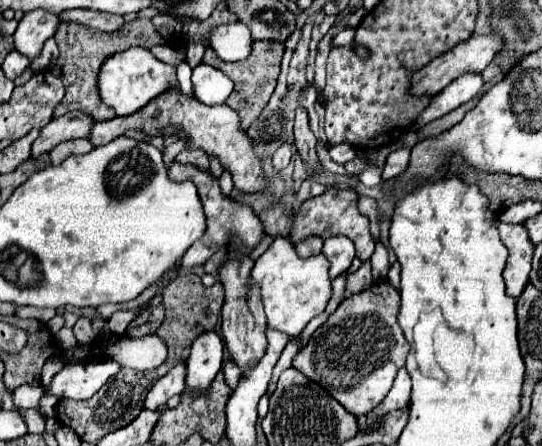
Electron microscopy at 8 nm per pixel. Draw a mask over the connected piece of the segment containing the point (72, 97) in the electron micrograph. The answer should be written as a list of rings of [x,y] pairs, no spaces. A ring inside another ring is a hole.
[[[135,18],[131,22],[127,22],[119,32],[107,34],[107,32],[95,32],[93,28],[87,28],[83,24],[61,24],[59,32],[55,34],[55,42],[59,48],[59,64],[55,64],[53,68],[53,76],[61,78],[65,84],[65,98],[61,100],[61,104],[55,108],[53,118],[59,118],[71,110],[79,110],[79,112],[87,112],[87,116],[93,116],[95,122],[99,120],[107,120],[107,118],[115,118],[115,110],[111,110],[109,106],[103,104],[101,96],[99,96],[99,88],[97,88],[97,74],[101,70],[101,64],[117,54],[127,50],[129,46],[143,46],[143,48],[153,48],[157,44],[169,44],[169,46],[177,46],[179,42],[183,42],[183,36],[179,38],[165,38],[161,36],[155,26],[151,24],[149,18]]]

